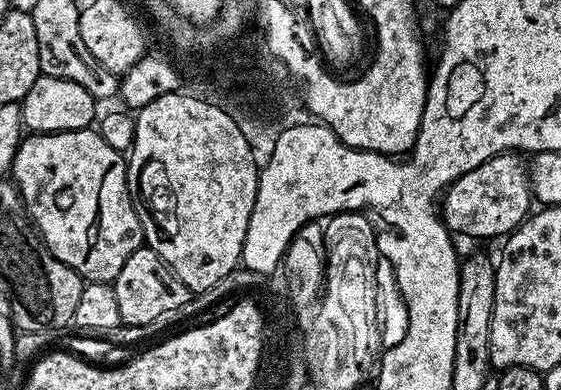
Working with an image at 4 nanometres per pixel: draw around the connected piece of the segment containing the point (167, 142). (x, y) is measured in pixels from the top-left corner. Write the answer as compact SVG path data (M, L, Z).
M177 91L174 93L167 93L166 95L158 95L158 99L154 99L150 103L146 103L139 111L135 114L136 118L136 130L134 131L134 143L132 148L126 157L126 164L128 167L128 194L132 200L132 206L134 211L138 215L140 220L140 226L144 232L144 245L147 248L152 249L159 255L159 257L167 263L168 266L172 268L172 274L175 275L178 280L184 284L193 294L198 294L202 291L206 291L207 288L214 287L220 279L226 277L232 271L238 268L242 261L242 247L244 246L244 240L246 239L246 227L250 223L250 211L254 211L254 203L256 202L256 182L258 180L258 168L256 167L253 156L250 155L250 145L246 143L245 136L239 131L238 126L234 123L233 119L230 119L230 115L225 113L225 111L220 111L218 107L212 106L210 103L204 103L200 95L194 95L191 97L190 94L184 93L185 91Z

